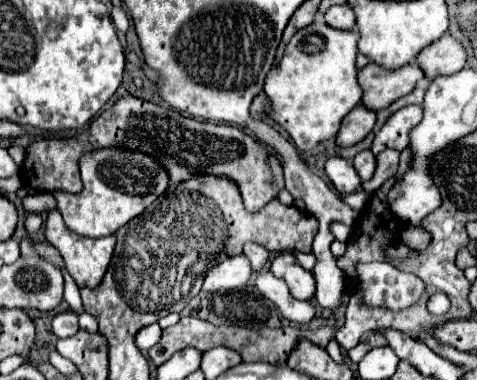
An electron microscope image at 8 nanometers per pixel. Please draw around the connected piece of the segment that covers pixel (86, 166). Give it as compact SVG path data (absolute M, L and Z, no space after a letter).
M104 149L84 155L80 173L84 181L82 193L72 195L56 191L54 197L58 201L58 211L62 213L66 227L84 237L114 235L122 225L140 215L148 205L152 205L170 183L166 171L158 163L152 163L152 159L148 159L146 155L122 149Z

